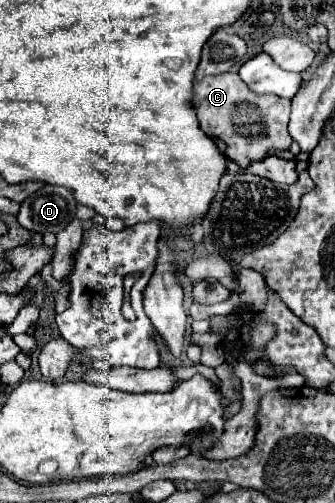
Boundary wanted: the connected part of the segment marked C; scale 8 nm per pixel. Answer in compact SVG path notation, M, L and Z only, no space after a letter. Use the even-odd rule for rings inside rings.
M233 72L221 74L221 76L205 76L203 80L195 82L195 108L199 116L201 130L211 136L211 140L217 144L221 154L225 154L231 162L235 162L241 170L247 170L251 162L259 162L261 158L267 158L273 150L289 150L293 138L287 132L289 122L289 110L291 102L281 96L271 94L253 94L249 86ZM239 106L255 106L257 118L241 118L241 130L239 134L237 126L233 124L233 114Z

